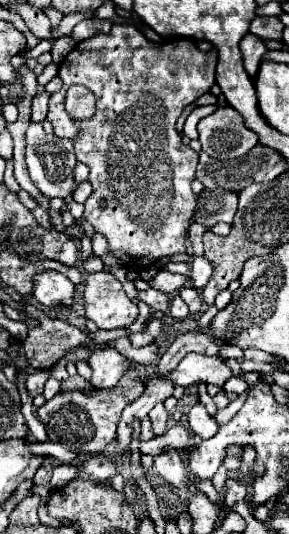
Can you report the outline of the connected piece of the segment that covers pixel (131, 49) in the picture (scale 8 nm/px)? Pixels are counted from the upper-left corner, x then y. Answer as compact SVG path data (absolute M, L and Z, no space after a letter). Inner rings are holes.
M114 23L110 33L98 31L94 37L80 41L58 69L58 77L64 81L64 87L50 95L46 119L52 123L56 137L68 137L74 141L76 159L90 167L88 181L92 183L94 191L84 203L86 211L82 221L94 225L94 229L106 237L108 251L128 269L142 271L162 257L186 251L182 237L188 231L196 207L196 195L192 195L190 183L198 165L198 153L182 143L176 131L176 121L186 105L208 93L216 83L216 61L216 47L210 51L200 51L190 39L154 43L148 41L134 25ZM72 85L84 85L96 95L94 117L86 121L72 121L68 117L64 111L64 97ZM100 201L106 201L104 209L100 207Z

